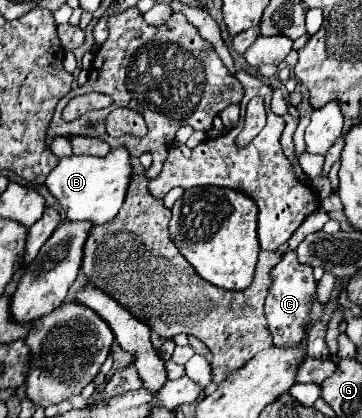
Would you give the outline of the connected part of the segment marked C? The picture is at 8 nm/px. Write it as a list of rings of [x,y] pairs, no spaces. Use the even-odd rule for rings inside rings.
[[[288,251],[284,259],[272,269],[272,287],[266,297],[264,313],[268,321],[268,331],[274,337],[274,345],[278,347],[298,347],[302,343],[302,333],[310,323],[310,303],[316,293],[316,281],[312,277],[312,267],[302,265],[296,259],[294,251]]]

